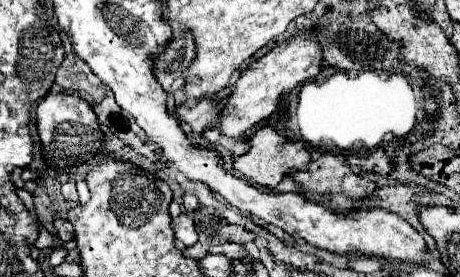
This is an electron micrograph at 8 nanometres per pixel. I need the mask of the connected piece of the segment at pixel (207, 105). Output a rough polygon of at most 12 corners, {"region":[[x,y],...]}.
{"region":[[199,101],[191,109],[175,109],[179,121],[199,137],[219,121],[217,101]]}

